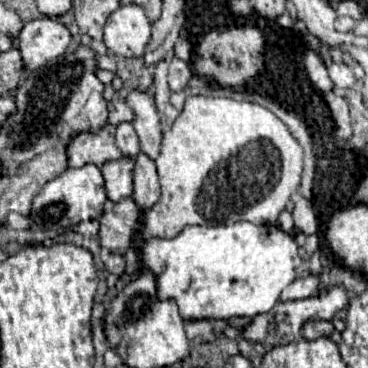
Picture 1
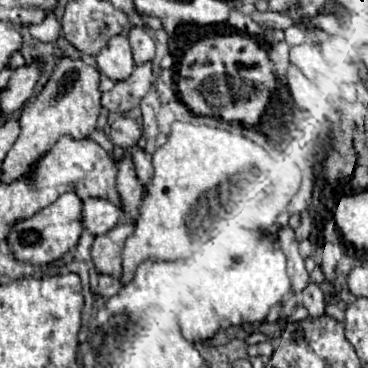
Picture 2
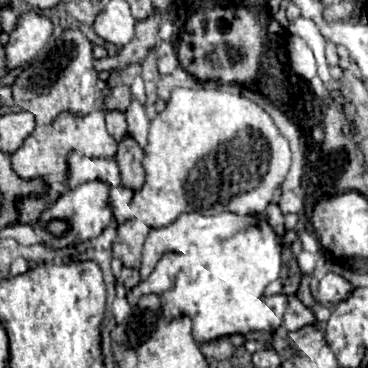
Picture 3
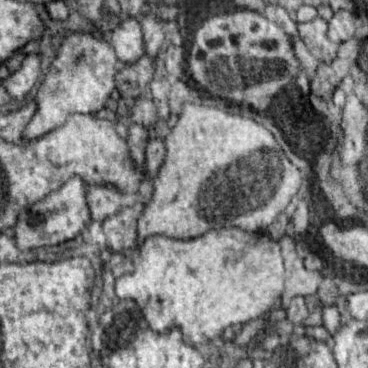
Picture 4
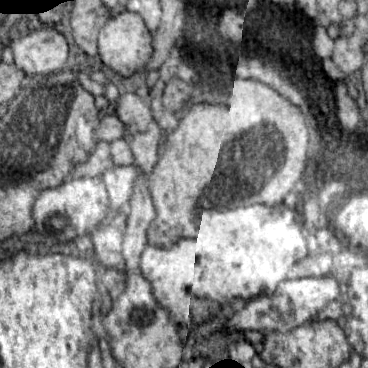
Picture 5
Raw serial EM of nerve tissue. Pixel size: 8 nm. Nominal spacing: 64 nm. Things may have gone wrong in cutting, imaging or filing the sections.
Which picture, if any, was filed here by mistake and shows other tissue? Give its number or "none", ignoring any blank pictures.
none

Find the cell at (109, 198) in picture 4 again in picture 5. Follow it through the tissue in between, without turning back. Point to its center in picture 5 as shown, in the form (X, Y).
(120, 180)

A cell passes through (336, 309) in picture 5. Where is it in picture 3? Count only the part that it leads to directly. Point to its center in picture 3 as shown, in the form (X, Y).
(298, 315)

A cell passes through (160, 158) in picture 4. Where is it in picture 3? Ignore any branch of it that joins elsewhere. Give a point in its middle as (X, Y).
(139, 124)

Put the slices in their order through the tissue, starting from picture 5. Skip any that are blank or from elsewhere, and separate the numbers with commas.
5, 1, 3, 2, 4

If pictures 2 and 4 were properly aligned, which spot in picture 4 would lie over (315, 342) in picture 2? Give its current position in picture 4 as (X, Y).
(304, 363)

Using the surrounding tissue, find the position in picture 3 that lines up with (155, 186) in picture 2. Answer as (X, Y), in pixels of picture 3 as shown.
(155, 153)

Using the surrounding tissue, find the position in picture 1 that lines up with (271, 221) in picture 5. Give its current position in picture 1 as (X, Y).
(267, 236)

